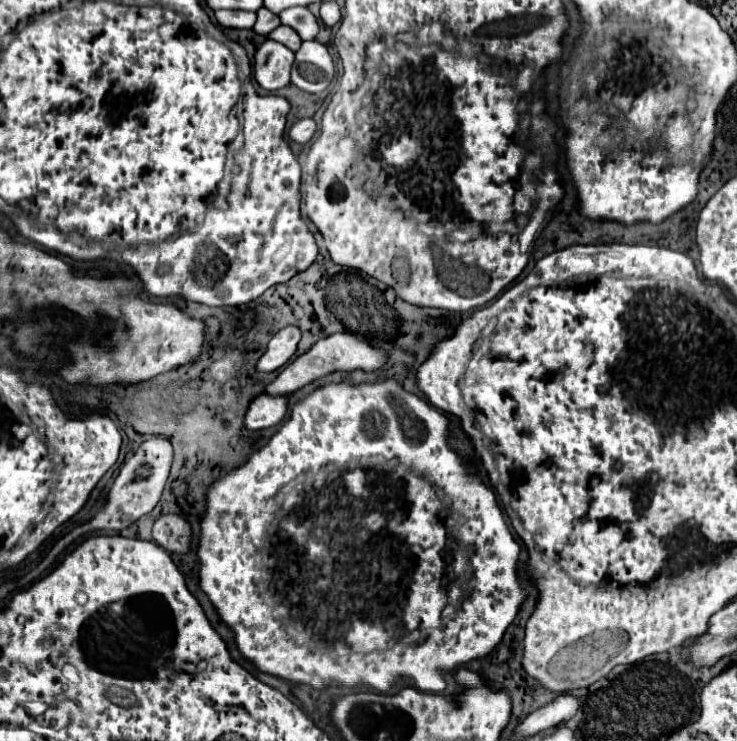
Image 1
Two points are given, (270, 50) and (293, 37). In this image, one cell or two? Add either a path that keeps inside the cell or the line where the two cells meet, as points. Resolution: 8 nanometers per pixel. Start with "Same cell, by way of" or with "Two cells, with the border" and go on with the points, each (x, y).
Two cells, with the border (266, 38), (272, 38), (273, 40), (276, 40), (277, 42), (280, 42), (281, 44), (288, 46), (289, 50), (292, 50), (294, 53)

